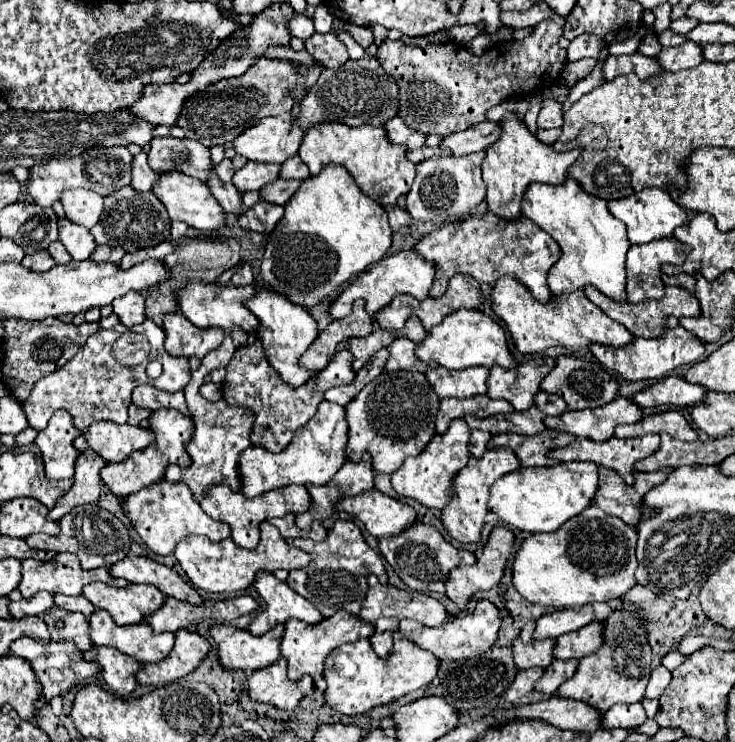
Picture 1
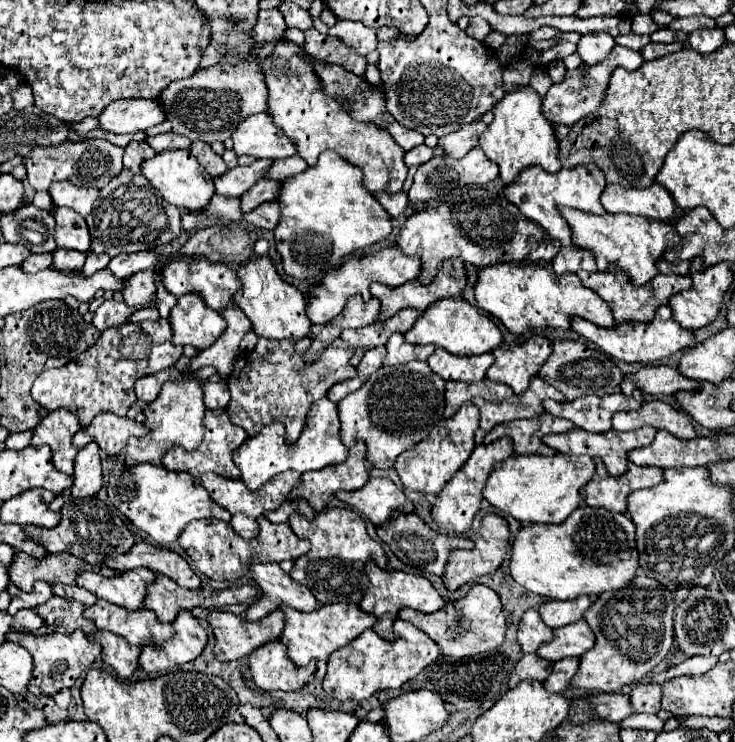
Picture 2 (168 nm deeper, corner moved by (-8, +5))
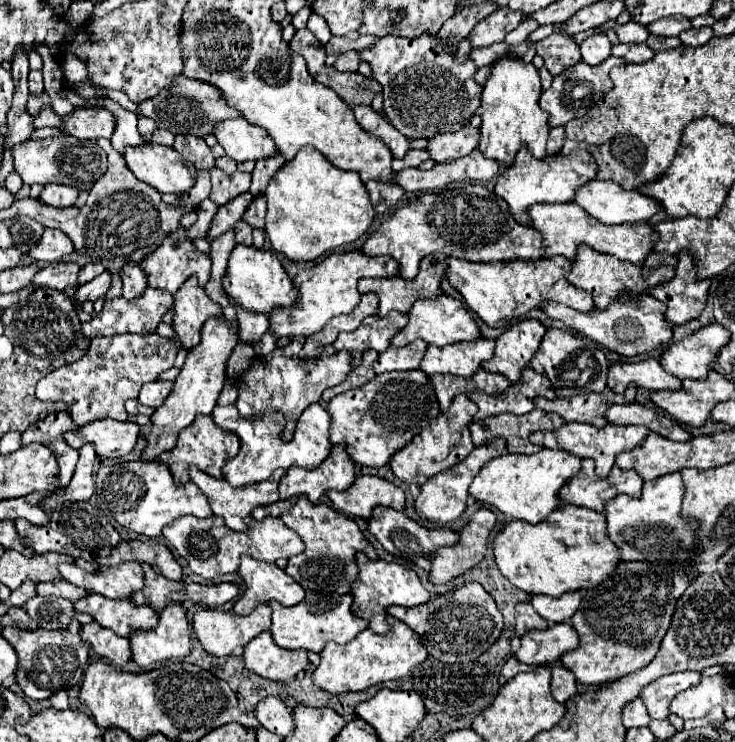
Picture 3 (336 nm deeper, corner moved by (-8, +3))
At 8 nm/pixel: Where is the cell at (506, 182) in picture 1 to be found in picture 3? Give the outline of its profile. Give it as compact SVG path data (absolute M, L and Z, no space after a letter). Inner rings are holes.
M512 52L498 56L490 68L490 76L482 90L482 126L480 126L480 144L478 148L492 160L504 162L510 166L514 162L520 146L528 146L532 156L546 158L546 140L548 140L548 114L538 106L542 94L538 68L534 64L524 64Z

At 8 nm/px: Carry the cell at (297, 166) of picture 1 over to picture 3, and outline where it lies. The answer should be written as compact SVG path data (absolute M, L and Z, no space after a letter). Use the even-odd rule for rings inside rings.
M284 156L256 160L256 168L254 168L254 172L252 172L252 186L250 186L250 192L252 192L254 196L264 194L268 182L270 182L270 178L272 178L272 174L274 174L276 170L280 170L284 162L286 162Z

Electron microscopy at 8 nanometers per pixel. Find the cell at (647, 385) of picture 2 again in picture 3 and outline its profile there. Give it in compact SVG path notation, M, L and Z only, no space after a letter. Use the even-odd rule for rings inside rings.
M646 358L640 362L610 364L608 388L612 392L622 394L628 384L642 386L650 392L654 392L654 390L680 390L680 386L682 386L682 382L676 376L664 372L660 362L654 358Z

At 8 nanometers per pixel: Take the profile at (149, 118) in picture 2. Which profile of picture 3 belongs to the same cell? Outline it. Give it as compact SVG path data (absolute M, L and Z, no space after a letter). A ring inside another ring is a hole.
M74 108L72 114L62 116L60 130L80 138L80 140L98 140L112 136L112 114L108 110L94 110L94 108Z

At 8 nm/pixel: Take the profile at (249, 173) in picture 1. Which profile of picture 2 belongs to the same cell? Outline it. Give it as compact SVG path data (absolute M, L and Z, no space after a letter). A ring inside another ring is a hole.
M256 160L250 166L236 166L228 170L224 176L214 178L216 184L216 194L220 196L242 196L248 192L272 166L272 160Z

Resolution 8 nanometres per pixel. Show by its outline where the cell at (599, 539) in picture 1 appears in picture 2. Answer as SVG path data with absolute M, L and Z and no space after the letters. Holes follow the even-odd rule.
M580 504L564 524L530 524L518 530L512 544L510 574L528 592L534 592L552 600L574 600L578 596L600 596L610 590L624 590L636 576L638 570L636 550L636 526L626 514L610 512L606 508L592 508Z

